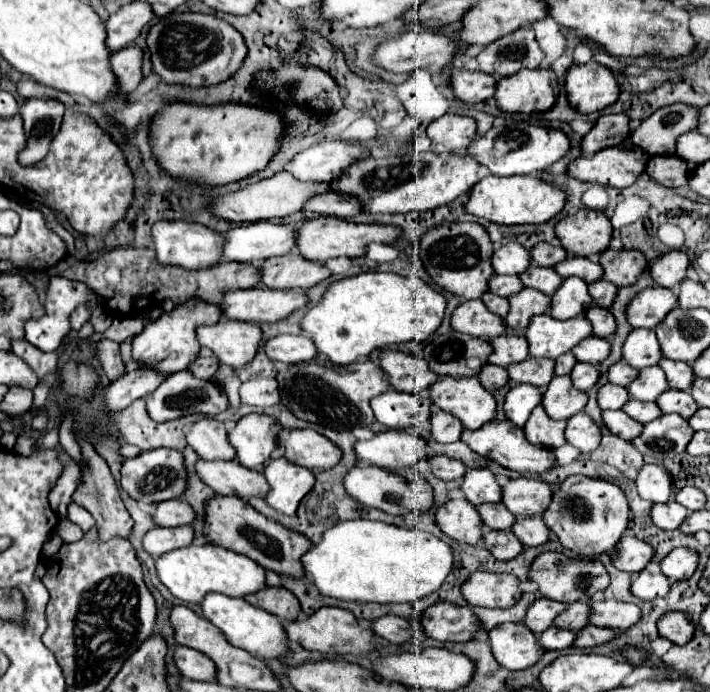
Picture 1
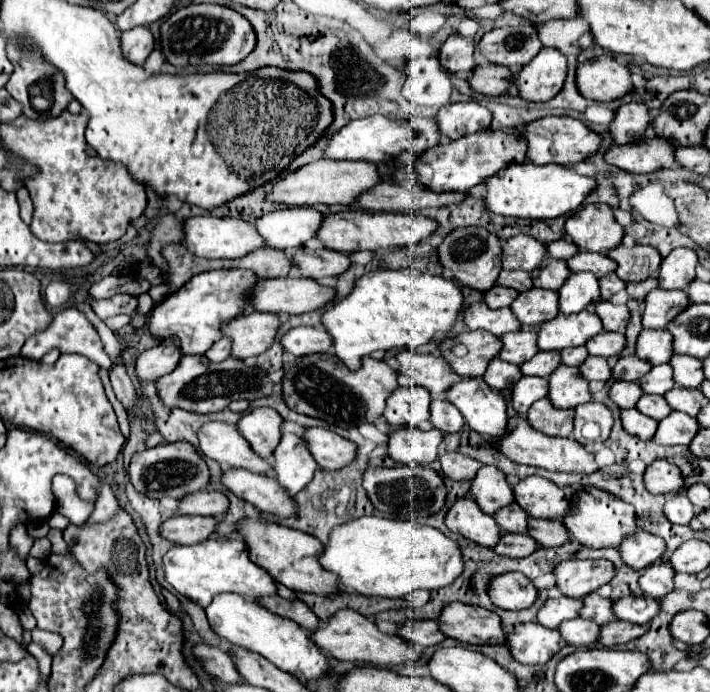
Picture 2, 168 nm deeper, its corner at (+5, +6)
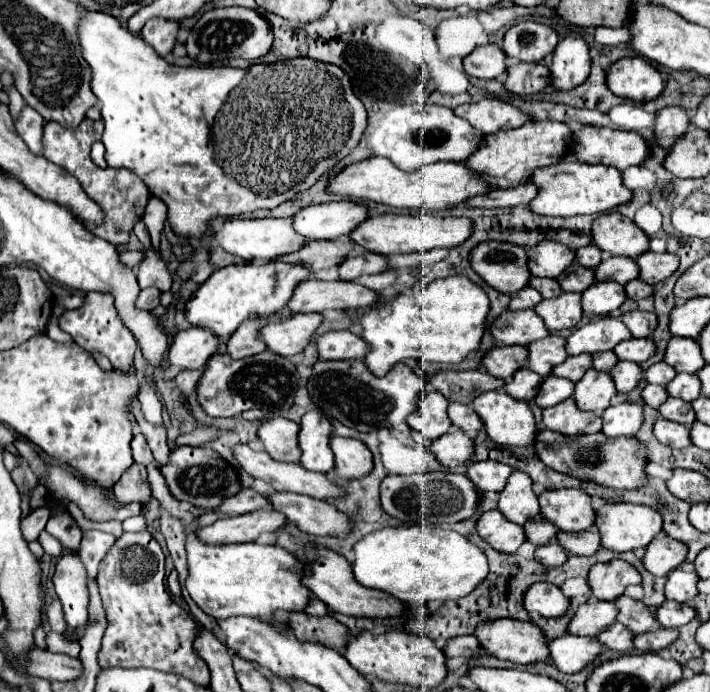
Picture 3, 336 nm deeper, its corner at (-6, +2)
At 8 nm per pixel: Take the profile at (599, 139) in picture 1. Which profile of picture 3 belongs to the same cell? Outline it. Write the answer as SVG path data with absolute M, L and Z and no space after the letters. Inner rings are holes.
M666 107L662 111L658 111L658 119L656 119L656 143L662 147L672 147L676 143L676 139L684 137L686 131L690 129L690 117L686 113L684 107Z

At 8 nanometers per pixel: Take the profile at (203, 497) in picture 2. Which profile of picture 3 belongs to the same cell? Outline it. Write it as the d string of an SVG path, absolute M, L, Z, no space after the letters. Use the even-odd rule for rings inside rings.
M242 489L240 493L228 497L216 511L224 513L224 515L242 515L242 513L258 511L258 509L266 507L268 503L270 503L268 497L258 493L256 489Z

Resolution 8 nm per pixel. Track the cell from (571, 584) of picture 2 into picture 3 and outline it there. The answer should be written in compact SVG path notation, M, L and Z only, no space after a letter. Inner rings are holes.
M622 559L596 563L588 573L588 585L592 589L592 595L602 601L616 601L628 585L638 585L640 581L640 573Z

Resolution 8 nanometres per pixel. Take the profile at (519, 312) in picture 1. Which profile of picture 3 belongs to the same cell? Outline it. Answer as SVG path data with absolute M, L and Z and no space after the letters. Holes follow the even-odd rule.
M562 293L556 299L544 299L536 305L536 313L550 331L572 329L582 319L582 293Z

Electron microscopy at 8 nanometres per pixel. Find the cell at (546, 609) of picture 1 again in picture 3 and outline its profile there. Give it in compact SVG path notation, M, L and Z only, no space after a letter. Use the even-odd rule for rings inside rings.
M590 599L588 603L580 605L576 615L570 619L568 633L572 635L598 635L606 627L616 621L618 607L614 601L598 601Z

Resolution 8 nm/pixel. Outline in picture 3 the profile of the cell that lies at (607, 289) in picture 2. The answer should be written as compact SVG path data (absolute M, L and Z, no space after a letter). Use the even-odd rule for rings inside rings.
M634 279L634 281L626 283L624 289L626 289L626 295L630 299L644 299L644 297L650 297L654 293L654 287L648 285L648 283L644 283L642 279Z

